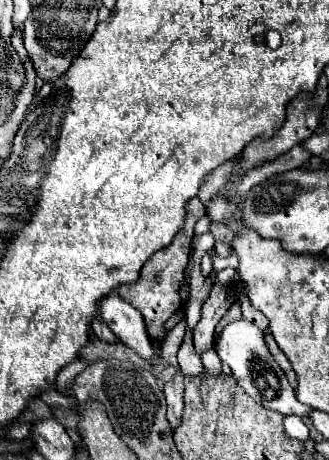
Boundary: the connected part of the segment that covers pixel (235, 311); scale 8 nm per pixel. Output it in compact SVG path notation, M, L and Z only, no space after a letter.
M238 303L232 304L227 314L220 320L217 329L215 329L215 335L219 335L219 331L223 329L228 323L234 320L240 319L241 311Z

